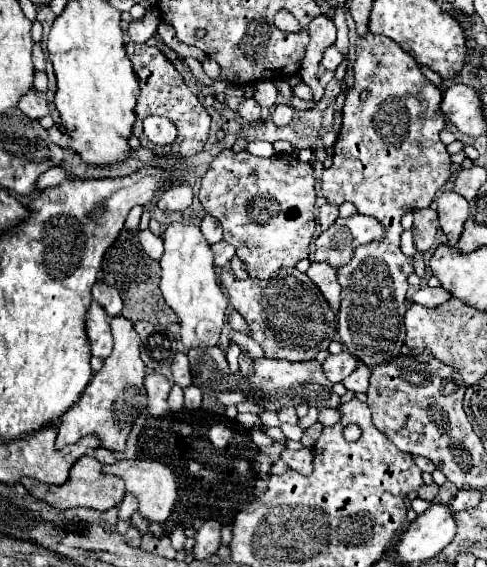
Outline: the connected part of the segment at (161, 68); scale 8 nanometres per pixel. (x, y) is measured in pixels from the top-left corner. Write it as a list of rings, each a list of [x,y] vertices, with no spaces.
[[[129,41],[125,49],[127,49],[127,55],[133,63],[133,69],[139,77],[139,83],[141,83],[141,95],[139,95],[139,101],[137,101],[137,107],[135,107],[137,119],[135,119],[135,125],[133,125],[133,135],[143,137],[141,123],[143,123],[145,117],[161,115],[161,117],[171,119],[175,123],[177,131],[179,131],[179,135],[173,143],[175,153],[179,153],[181,157],[191,157],[197,151],[201,151],[207,143],[207,137],[209,137],[209,121],[211,119],[209,119],[205,107],[201,105],[199,97],[187,87],[183,75],[173,67],[173,63],[157,47],[139,45],[139,43]]]

